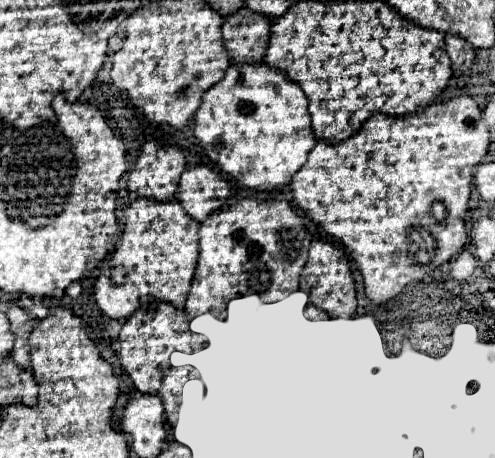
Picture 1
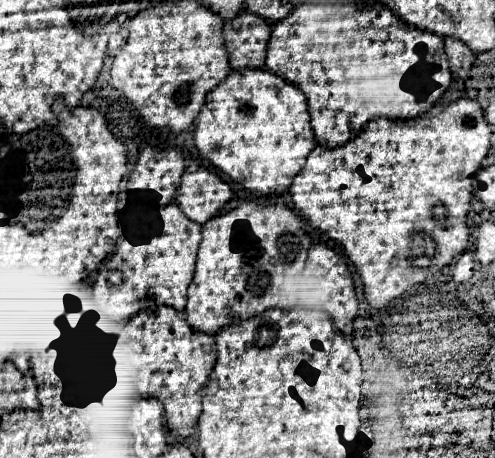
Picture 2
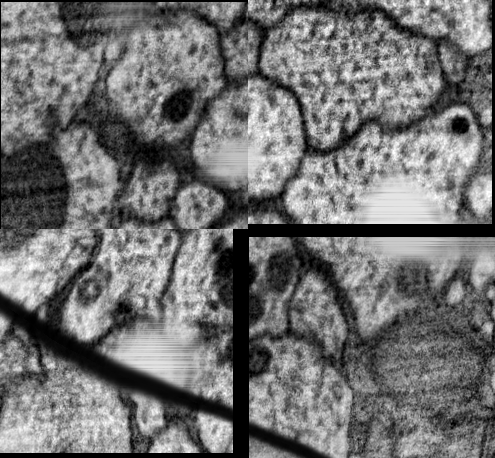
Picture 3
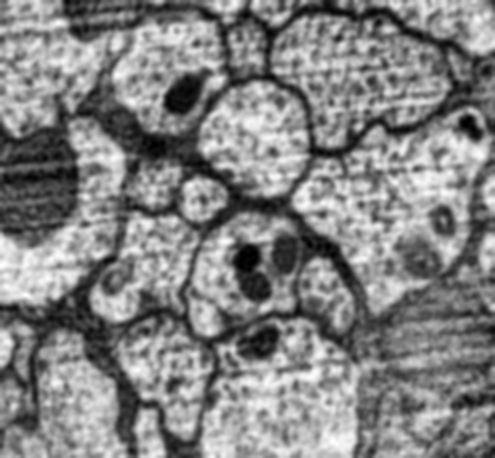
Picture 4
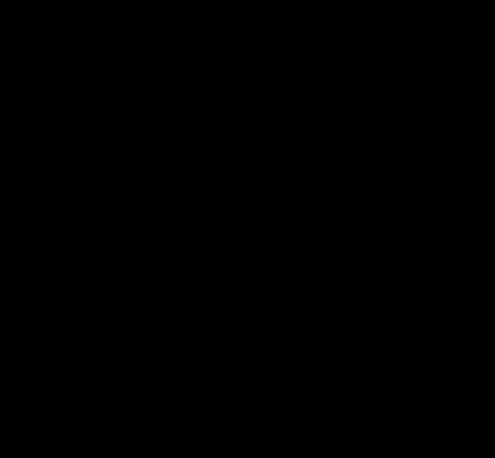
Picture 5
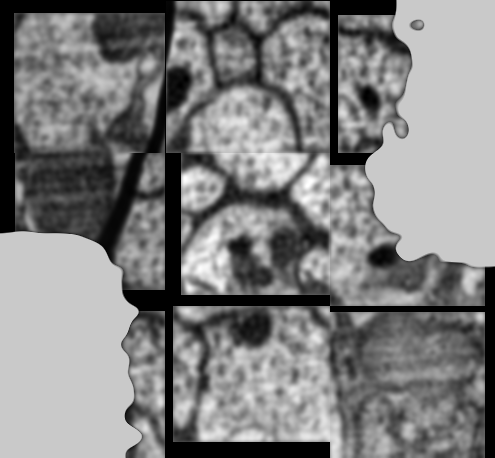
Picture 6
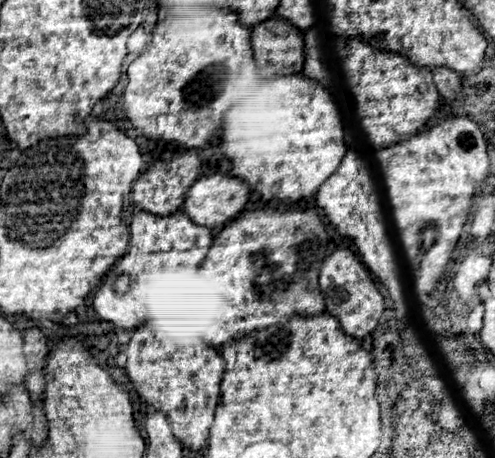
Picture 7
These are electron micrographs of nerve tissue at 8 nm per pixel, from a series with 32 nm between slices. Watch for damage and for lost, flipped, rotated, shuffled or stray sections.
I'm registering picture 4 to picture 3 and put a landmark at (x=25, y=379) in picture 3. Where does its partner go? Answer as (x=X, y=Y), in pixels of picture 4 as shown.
(x=21, y=416)

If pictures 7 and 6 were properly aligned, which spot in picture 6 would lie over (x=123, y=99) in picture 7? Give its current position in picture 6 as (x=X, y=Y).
(x=140, y=122)

